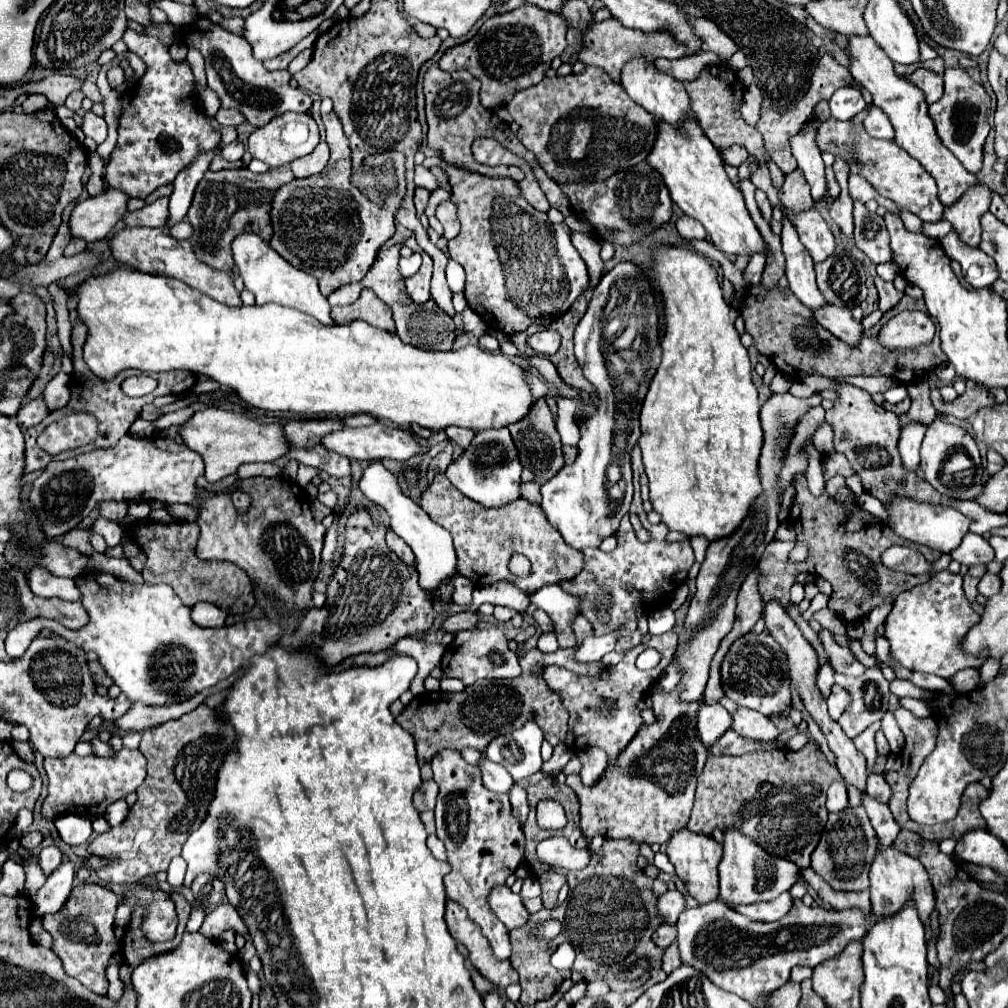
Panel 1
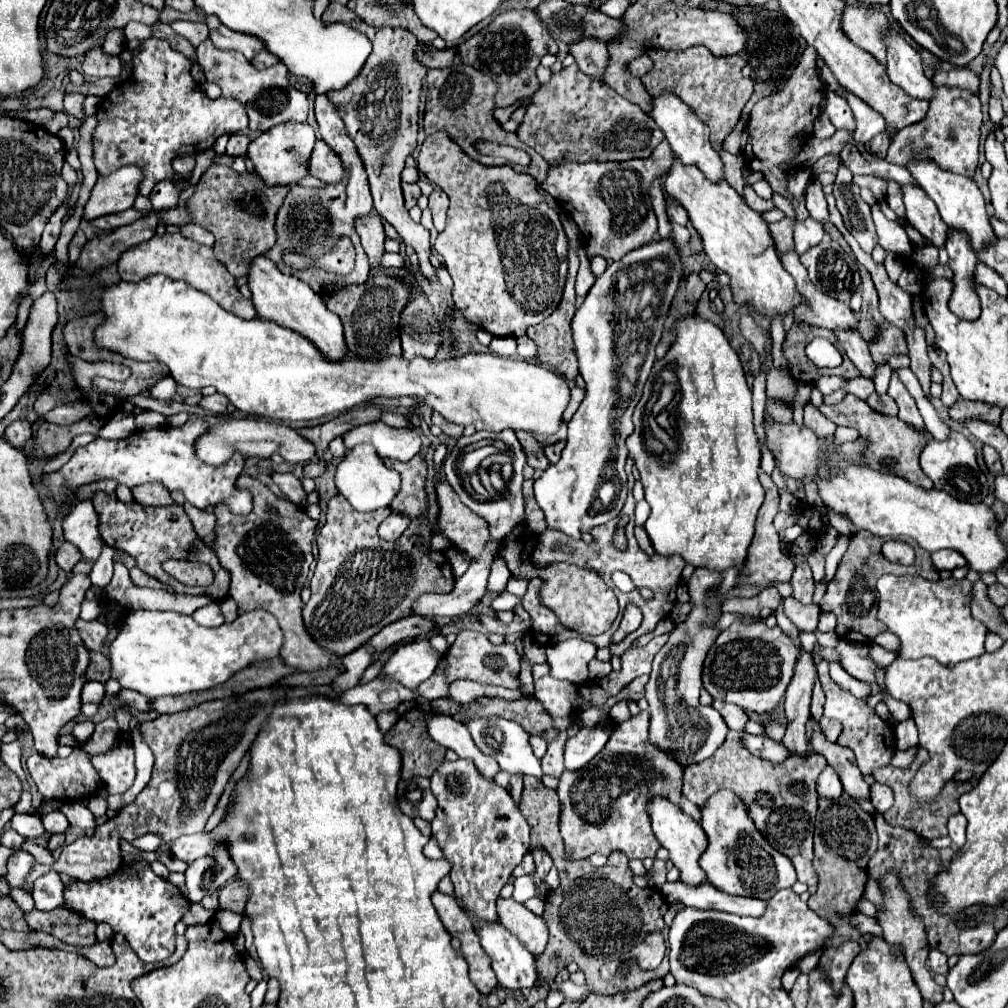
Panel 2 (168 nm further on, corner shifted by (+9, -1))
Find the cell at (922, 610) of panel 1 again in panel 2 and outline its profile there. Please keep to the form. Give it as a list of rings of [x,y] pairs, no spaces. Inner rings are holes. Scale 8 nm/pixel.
[[[882,576],[878,580],[878,618],[900,638],[898,656],[904,660],[932,656],[944,666],[982,656],[988,628],[970,614],[970,586],[968,580],[954,578],[930,582],[920,576]]]

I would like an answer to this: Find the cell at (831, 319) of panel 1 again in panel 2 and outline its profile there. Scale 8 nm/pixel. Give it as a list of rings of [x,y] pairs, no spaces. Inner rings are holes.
[[[834,330],[838,344],[844,348],[846,356],[854,362],[854,366],[862,372],[864,378],[872,378],[876,364],[868,352],[866,340],[860,336],[858,330]]]

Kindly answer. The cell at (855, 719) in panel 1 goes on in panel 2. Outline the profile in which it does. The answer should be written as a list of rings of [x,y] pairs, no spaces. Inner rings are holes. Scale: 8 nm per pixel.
[[[820,718],[820,728],[822,728],[824,736],[826,736],[830,742],[836,742],[836,738],[838,738],[840,732],[842,732],[842,724],[836,722],[836,720],[828,720],[828,718]]]

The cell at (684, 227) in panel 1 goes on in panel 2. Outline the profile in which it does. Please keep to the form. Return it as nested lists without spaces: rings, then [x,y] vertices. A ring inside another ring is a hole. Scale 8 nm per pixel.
[[[668,202],[668,208],[666,208],[666,212],[668,212],[668,218],[670,218],[670,222],[676,222],[676,224],[680,224],[680,226],[686,226],[686,224],[688,224],[686,210],[680,210],[680,206],[678,206],[676,202]]]

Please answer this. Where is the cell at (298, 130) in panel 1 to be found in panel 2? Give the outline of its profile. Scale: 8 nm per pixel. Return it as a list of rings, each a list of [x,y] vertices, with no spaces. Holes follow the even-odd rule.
[[[282,122],[276,128],[270,128],[262,132],[256,140],[248,146],[248,158],[256,166],[256,174],[264,178],[268,186],[274,184],[296,184],[296,180],[306,176],[306,162],[310,158],[310,152],[314,148],[316,136],[308,122]]]

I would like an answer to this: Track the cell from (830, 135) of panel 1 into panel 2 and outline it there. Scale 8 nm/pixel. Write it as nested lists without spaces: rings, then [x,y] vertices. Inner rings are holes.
[[[902,184],[902,196],[906,204],[908,224],[926,236],[936,248],[944,246],[948,226],[944,226],[944,220],[940,218],[932,198],[928,198],[924,190],[914,184]]]

